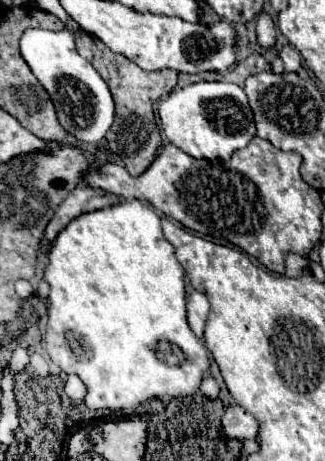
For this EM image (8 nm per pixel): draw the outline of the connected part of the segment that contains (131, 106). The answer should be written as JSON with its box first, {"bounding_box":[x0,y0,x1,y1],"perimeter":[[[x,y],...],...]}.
{"bounding_box":[74,29,178,175],"perimeter":[[[74,29],[74,39],[78,45],[78,53],[82,53],[82,57],[86,57],[94,65],[94,69],[98,69],[100,77],[108,83],[110,93],[116,103],[114,123],[110,131],[106,133],[106,139],[110,141],[110,149],[122,155],[124,165],[132,175],[142,175],[156,159],[156,153],[160,147],[160,133],[154,121],[152,107],[162,95],[170,93],[176,87],[178,73],[174,69],[144,71],[138,65],[134,65],[130,59],[110,51],[102,41],[84,33],[82,29]]]}

